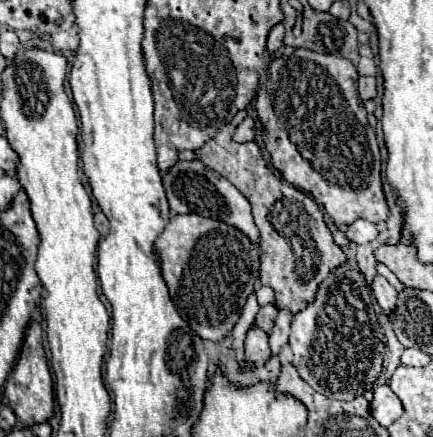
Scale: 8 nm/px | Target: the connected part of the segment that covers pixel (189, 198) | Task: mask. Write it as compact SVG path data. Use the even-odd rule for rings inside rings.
M200 159L194 161L178 161L166 175L164 179L164 189L168 195L168 203L172 211L176 213L198 213L202 217L210 217L210 213L218 213L220 221L240 229L252 243L260 243L260 231L252 219L252 209L248 199L228 181L222 179L216 171L210 171Z

